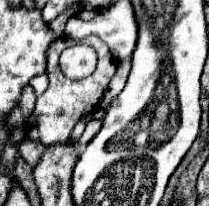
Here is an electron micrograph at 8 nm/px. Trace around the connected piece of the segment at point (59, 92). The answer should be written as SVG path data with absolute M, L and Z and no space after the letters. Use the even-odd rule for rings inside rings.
M61 36L59 40L53 42L53 46L49 48L49 54L47 54L47 76L49 76L49 88L37 98L37 104L35 104L35 110L33 114L28 118L29 130L27 130L27 136L31 140L39 140L41 144L55 144L55 142L67 142L67 138L71 136L71 130L73 126L77 124L77 120L85 114L85 112L93 112L99 102L101 102L101 96L109 84L109 80L113 78L117 70L117 64L113 60L113 56L109 54L109 48L105 46L105 42L101 42L97 36L89 36L85 40L73 40L69 36ZM73 44L89 44L95 48L97 56L99 56L99 62L97 62L97 70L83 78L83 80L71 80L67 78L61 70L59 70L59 56L65 48L73 46Z

